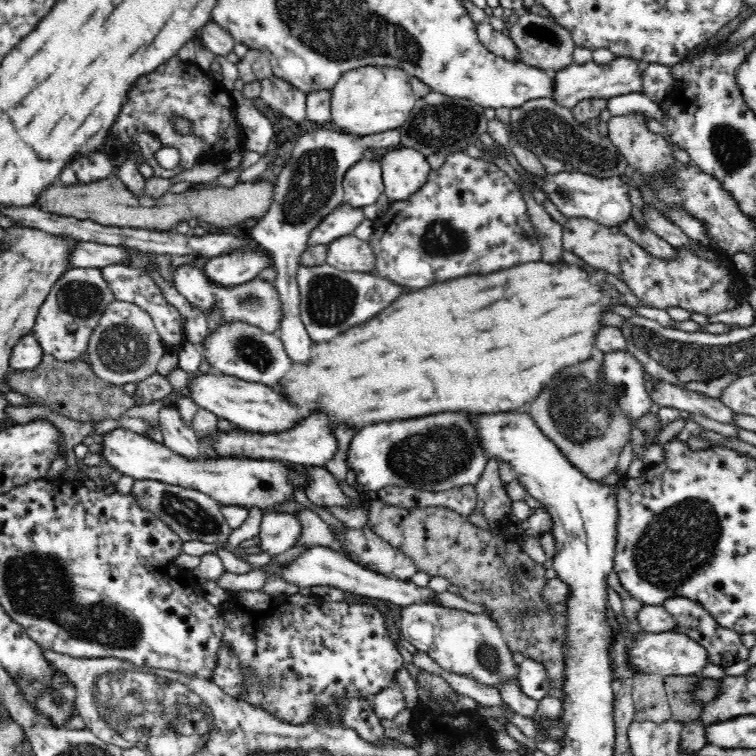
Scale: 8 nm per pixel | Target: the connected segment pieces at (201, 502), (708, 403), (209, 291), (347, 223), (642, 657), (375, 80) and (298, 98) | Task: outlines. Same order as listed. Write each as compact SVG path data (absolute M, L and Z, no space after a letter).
M135 479L135 480L134 480L134 484L133 484L133 488L132 488L132 491L131 491L131 492L132 492L132 494L135 495L135 497L136 497L137 499L139 499L140 506L144 507L144 509L151 510L152 513L156 514L156 516L157 516L158 518L160 518L161 521L164 521L164 523L166 523L166 525L168 525L169 527L171 527L172 530L175 530L175 531L176 531L176 534L179 534L180 537L182 537L182 540L183 540L184 542L185 542L185 541L188 542L188 540L200 540L200 541L202 541L202 542L214 543L214 544L216 544L216 545L220 545L221 548L225 548L225 549L231 551L231 552L232 552L235 556L237 556L240 560L247 561L250 565L252 565L252 567L253 567L254 569L259 569L260 567L269 564L269 562L270 562L270 560L271 560L271 556L270 556L270 554L267 554L266 552L263 552L263 551L258 551L258 552L252 551L251 553L247 553L247 554L235 554L235 553L233 552L233 548L230 547L229 544L228 544L228 536L229 536L229 534L230 534L230 532L231 532L232 529L228 526L228 523L226 522L226 519L224 518L224 515L222 514L222 511L220 510L221 505L220 505L218 502L216 502L215 500L212 500L212 498L210 498L207 494L204 494L203 492L198 492L197 490L188 490L187 488L182 488L181 486L176 486L176 485L173 485L173 484L168 484L167 482L162 482L162 481L159 481L159 480L154 480L154 479L140 479L140 480Z
M649 378L653 384L653 390L649 393L650 398L658 405L686 410L689 413L694 412L694 414L706 416L706 418L722 422L722 424L734 424L736 422L734 410L728 405L722 404L718 397L710 397L704 393Z
M180 264L180 266L176 266L174 272L171 274L172 278L174 278L172 282L174 282L174 286L178 291L186 296L192 305L202 307L207 315L212 312L213 308L217 307L218 310L222 312L221 322L242 320L243 322L256 324L272 333L280 333L283 331L282 304L279 299L279 293L274 287L274 283L256 277L250 280L250 282L232 286L232 288L220 288L219 286L214 286L211 282L208 282L202 269L191 266L190 264Z
M344 203L309 232L308 247L330 245L335 238L352 233L364 220L362 209Z
M637 629L634 641L629 645L631 663L644 674L662 674L664 676L701 675L704 668L711 666L708 649L686 633L664 632L649 633Z
M362 66L358 70L347 70L342 74L342 78L331 88L331 120L344 132L350 134L360 134L360 136L370 136L378 134L384 130L392 130L402 126L410 112L416 108L419 99L416 98L410 86L410 78L406 76L406 71L390 66Z
M275 74L259 83L261 86L259 97L270 108L278 110L282 115L297 123L305 121L307 118L306 93Z

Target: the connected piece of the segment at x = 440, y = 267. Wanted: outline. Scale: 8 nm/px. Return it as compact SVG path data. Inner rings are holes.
M458 151L448 154L440 168L431 170L430 176L428 176L428 182L424 184L421 190L412 194L407 200L394 201L390 204L390 208L388 208L386 214L382 214L382 216L373 220L373 224L374 230L367 240L374 257L376 257L376 262L371 272L374 275L380 275L381 277L393 280L395 283L410 286L411 288L424 288L424 286L435 285L436 283L472 275L486 276L486 274L500 272L500 270L508 270L514 268L514 266L523 265L526 262L542 261L541 247L537 241L535 228L532 227L530 219L528 219L527 203L518 188L516 188L516 184L512 182L512 178L508 176L506 171L501 170L500 166L494 164L494 162L470 157L466 152Z

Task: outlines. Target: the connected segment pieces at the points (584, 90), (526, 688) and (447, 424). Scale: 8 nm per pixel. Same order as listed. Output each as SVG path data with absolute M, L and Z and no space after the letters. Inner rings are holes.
M619 56L614 58L614 62L610 62L610 66L600 66L594 61L584 65L572 62L552 73L553 89L549 98L558 106L572 110L582 100L590 100L590 98L609 99L613 96L630 94L630 92L639 92L643 68L644 64L634 62L631 58L620 58Z
M523 658L521 662L518 662L518 666L517 682L522 692L536 701L547 697L551 687L544 667L531 658Z
M482 411L442 412L428 414L424 418L408 418L398 422L380 422L364 426L352 436L346 452L346 465L356 474L356 489L368 499L377 499L379 492L388 486L411 488L420 492L446 492L450 488L462 488L478 484L487 467L489 456L482 445L476 422L487 416Z

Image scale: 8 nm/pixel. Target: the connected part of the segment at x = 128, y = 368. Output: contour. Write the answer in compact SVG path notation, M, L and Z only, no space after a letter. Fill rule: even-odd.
M114 300L101 314L89 338L84 358L102 381L122 387L148 378L156 370L165 349L162 335L147 310L131 302Z

